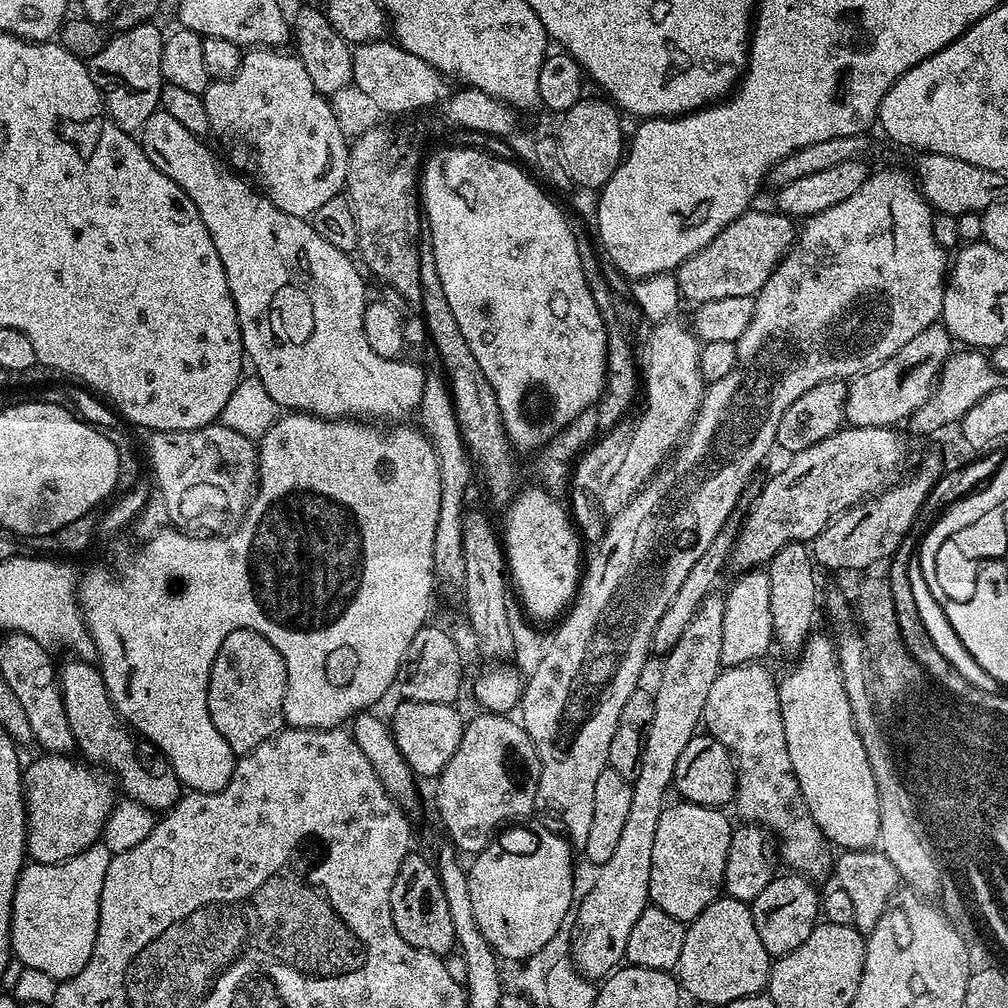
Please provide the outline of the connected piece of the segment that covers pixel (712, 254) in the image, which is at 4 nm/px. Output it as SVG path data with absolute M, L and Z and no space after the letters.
M756 211L743 212L718 234L718 238L714 238L714 242L686 258L686 262L676 269L674 275L685 301L693 300L693 305L699 306L718 302L718 298L755 297L760 292L776 265L795 244L798 232L793 221L779 211Z

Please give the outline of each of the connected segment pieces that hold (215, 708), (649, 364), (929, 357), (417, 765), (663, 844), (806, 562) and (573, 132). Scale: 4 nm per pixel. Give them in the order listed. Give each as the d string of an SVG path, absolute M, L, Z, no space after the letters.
M253 628L226 634L211 666L207 710L214 728L226 738L232 752L244 755L283 729L287 685L285 660L264 635Z
M669 318L661 320L655 325L656 328L648 336L648 361L643 361L642 364L642 404L644 400L644 413L640 416L640 421L637 422L636 426L631 429L632 437L630 438L630 446L626 448L626 456L620 460L618 466L618 472L615 473L609 480L603 485L602 503L603 511L608 514L615 514L623 510L629 502L636 497L637 492L648 483L649 480L656 474L657 470L669 459L670 453L677 447L678 441L687 433L688 429L692 427L692 423L696 421L696 415L700 409L700 403L704 397L704 390L706 387L706 381L704 379L704 373L702 371L702 344L701 341L696 339L695 331L691 327L688 328L684 324L679 324L679 319Z
M943 323L931 324L922 330L922 334L918 334L918 338L910 338L910 342L906 342L898 354L866 370L848 384L845 421L853 428L891 428L899 425L899 420L907 421L931 398L944 363L953 352L952 335L944 329Z
M401 699L396 713L390 719L392 737L402 750L402 758L410 766L410 770L417 777L429 776L435 778L440 771L454 758L454 750L458 750L458 742L464 733L465 717L460 717L459 707L438 702L414 702Z
M687 802L662 810L662 818L658 818L658 830L654 834L654 854L650 857L650 890L648 891L648 899L655 907L666 910L666 914L670 914L670 918L691 922L694 918L698 918L698 914L702 914L702 910L706 910L706 906L710 906L710 902L720 899L724 886L724 875L726 874L726 854L730 850L730 838L734 827L733 821L728 821L723 816L724 814L718 808L707 808L706 806L698 806Z
M787 544L766 565L770 578L770 622L772 638L784 652L799 653L813 635L812 619L816 616L816 572L809 545Z
M581 98L570 110L566 110L559 117L560 132L558 139L560 141L560 161L564 163L564 169L568 172L569 181L580 188L591 188L599 190L612 177L614 170L620 164L620 161L626 151L626 132L620 129L621 113L607 99L588 100Z

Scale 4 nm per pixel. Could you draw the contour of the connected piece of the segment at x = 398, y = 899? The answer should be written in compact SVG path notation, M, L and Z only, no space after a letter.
M410 854L402 862L390 890L390 910L398 934L418 950L432 952L438 957L449 955L456 948L454 922L450 922L450 906L446 906L446 894L442 894L442 882L438 878L433 861L424 856Z

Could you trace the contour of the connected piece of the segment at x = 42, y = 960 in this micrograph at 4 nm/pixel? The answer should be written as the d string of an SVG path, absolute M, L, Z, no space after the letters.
M97 842L84 851L80 851L74 858L64 860L62 863L56 864L37 864L30 862L25 865L23 871L20 872L18 882L15 886L15 892L12 895L12 912L11 912L11 946L15 959L20 960L20 964L25 968L41 970L42 973L48 974L57 982L61 980L69 980L74 974L78 974L82 967L86 966L86 962L90 960L90 954L93 953L94 942L97 940L98 914L100 913L100 902L102 892L102 882L105 880L106 871L109 870L109 864L112 861L113 853L102 842Z

